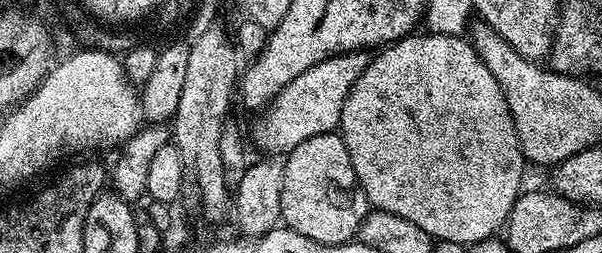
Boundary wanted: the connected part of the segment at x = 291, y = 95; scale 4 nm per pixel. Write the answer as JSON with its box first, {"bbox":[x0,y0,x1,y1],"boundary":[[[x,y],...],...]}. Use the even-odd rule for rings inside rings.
{"bbox":[251,51,368,155],"boundary":[[[363,51],[341,53],[330,57],[297,75],[264,105],[259,117],[251,125],[251,137],[263,155],[286,155],[313,136],[334,133],[339,128],[341,107],[353,83],[367,66],[368,54]]]}

